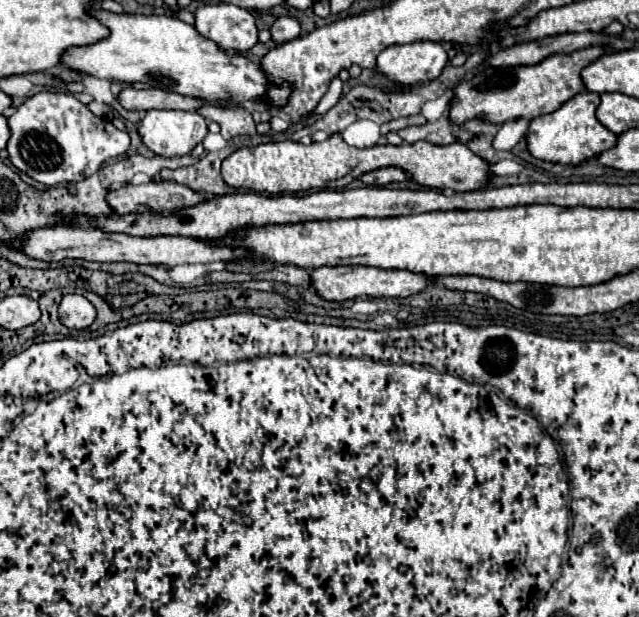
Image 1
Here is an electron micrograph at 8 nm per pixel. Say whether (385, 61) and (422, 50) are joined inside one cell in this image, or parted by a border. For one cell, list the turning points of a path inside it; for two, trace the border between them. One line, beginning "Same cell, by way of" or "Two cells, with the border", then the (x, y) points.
Same cell, by way of (387, 65), (412, 54)

